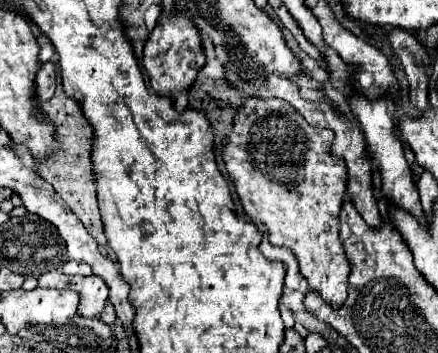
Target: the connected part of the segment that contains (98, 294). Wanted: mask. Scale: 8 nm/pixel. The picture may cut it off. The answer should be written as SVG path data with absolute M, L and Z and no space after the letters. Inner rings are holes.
M48 271L38 277L38 287L72 289L80 293L80 313L100 315L108 299L108 285L98 275L64 275L62 271Z

